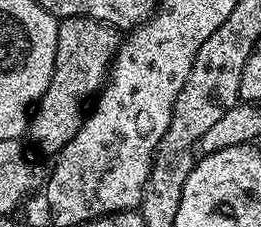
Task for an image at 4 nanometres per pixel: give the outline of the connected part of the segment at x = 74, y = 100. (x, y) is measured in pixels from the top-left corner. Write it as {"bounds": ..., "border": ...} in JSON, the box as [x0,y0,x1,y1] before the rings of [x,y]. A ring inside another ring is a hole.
{"bounds":[27,18,122,156],"border":[[[89,18],[59,19],[58,52],[54,52],[54,76],[50,88],[36,103],[28,120],[27,137],[44,154],[55,156],[82,128],[86,111],[108,81],[108,71],[122,38],[107,22]]]}

